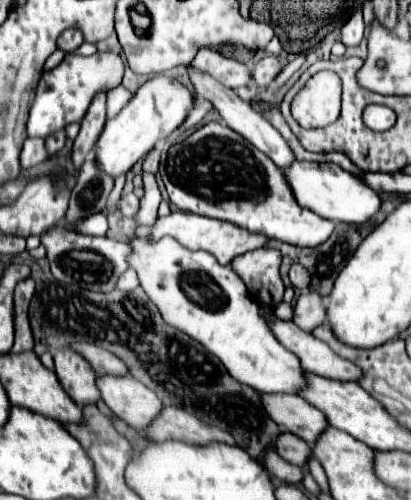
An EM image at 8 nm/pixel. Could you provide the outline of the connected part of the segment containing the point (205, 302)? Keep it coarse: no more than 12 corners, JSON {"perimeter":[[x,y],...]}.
{"perimeter":[[172,237],[128,257],[164,321],[236,381],[300,395],[234,269]]}

